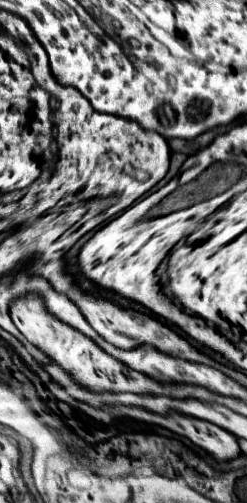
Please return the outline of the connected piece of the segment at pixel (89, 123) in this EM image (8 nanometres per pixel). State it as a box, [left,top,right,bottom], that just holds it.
[35,101,170,243]

